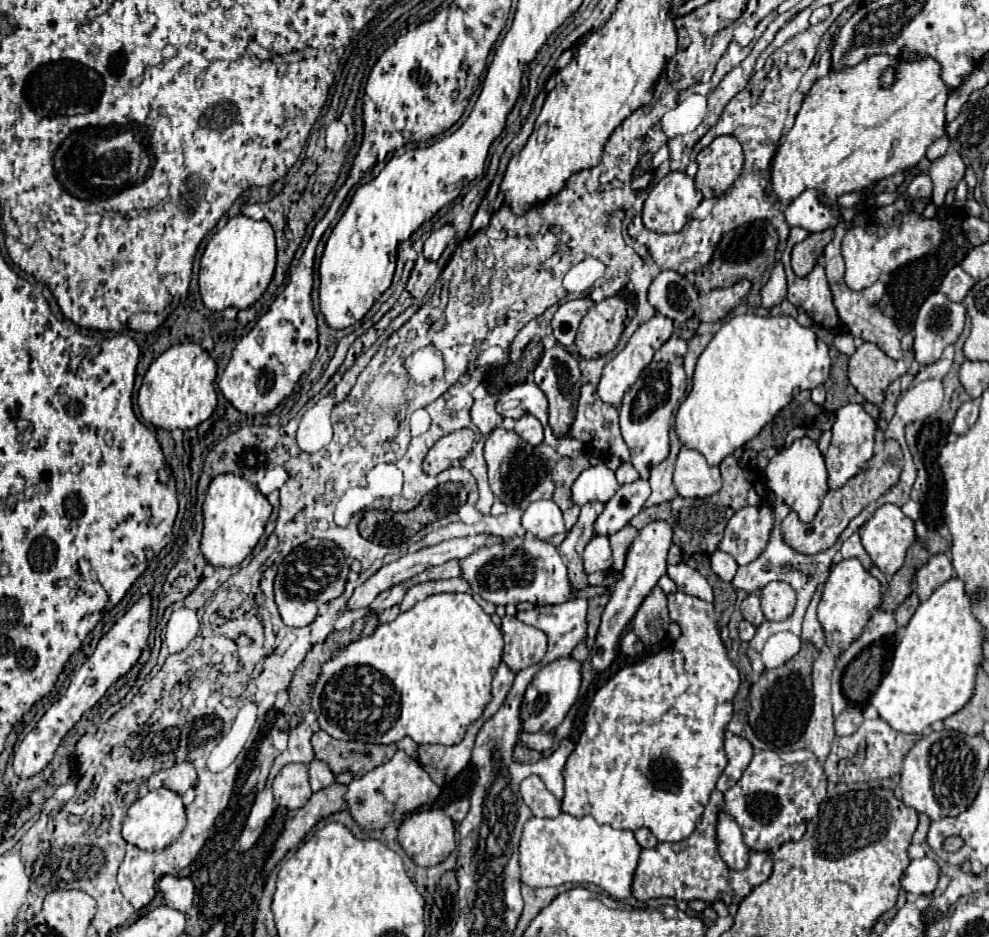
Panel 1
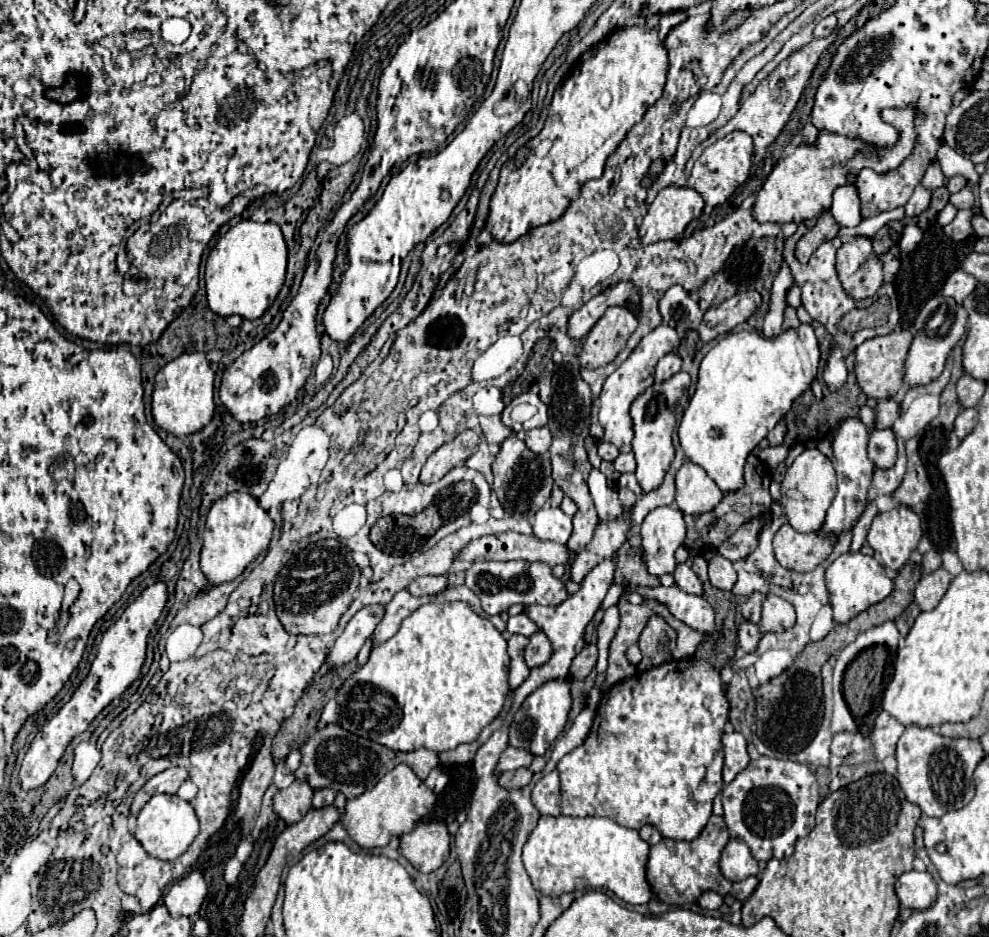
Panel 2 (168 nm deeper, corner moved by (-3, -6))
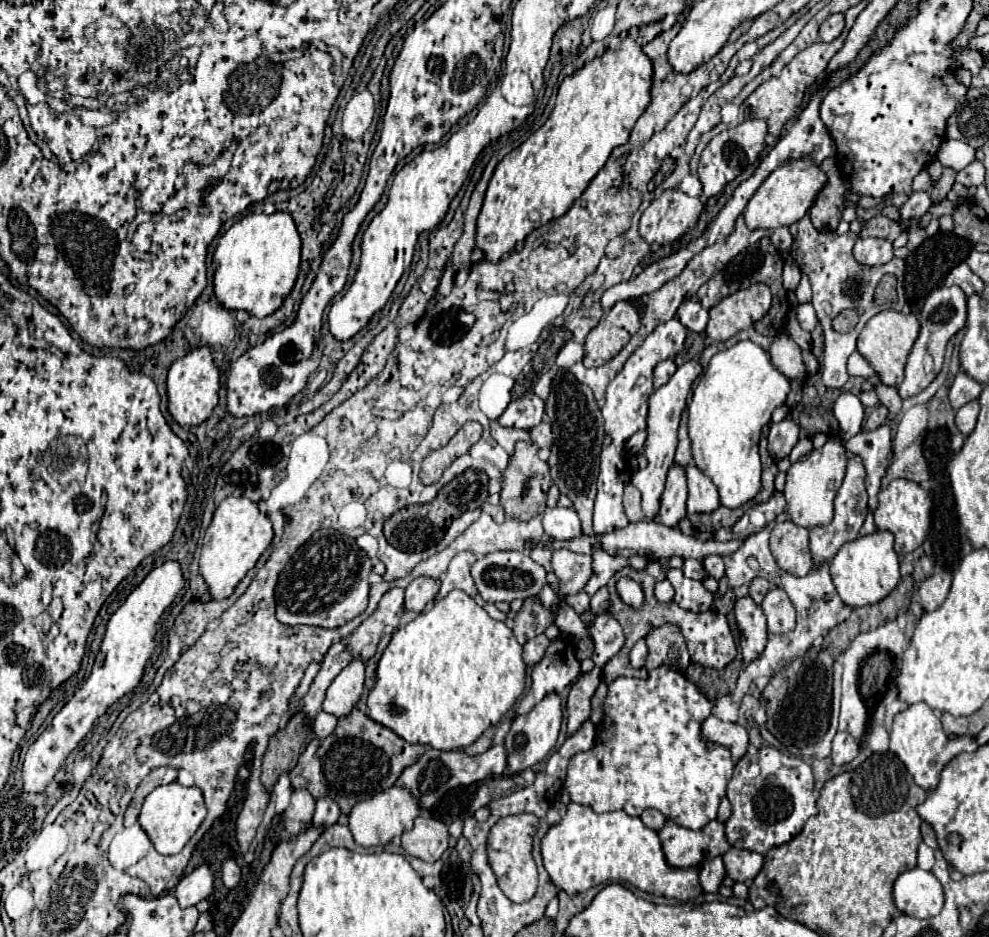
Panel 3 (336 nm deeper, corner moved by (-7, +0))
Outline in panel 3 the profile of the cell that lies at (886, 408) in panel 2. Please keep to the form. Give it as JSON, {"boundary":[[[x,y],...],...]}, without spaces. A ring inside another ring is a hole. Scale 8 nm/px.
{"boundary":[[[878,405],[878,407],[870,413],[870,417],[866,419],[866,423],[864,423],[862,431],[872,431],[872,429],[878,429],[878,427],[886,421],[886,417],[888,417],[888,409],[886,409],[884,405]]]}

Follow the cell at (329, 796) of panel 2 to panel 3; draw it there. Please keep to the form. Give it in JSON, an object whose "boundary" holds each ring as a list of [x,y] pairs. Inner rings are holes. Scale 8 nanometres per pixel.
{"boundary":[[[324,797],[324,799],[316,801],[314,827],[330,827],[338,821],[338,817],[340,817],[340,809],[330,797]]]}

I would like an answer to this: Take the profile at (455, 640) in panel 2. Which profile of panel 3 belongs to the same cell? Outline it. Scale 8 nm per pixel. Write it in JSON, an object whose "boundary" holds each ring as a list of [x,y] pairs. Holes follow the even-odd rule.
{"boundary":[[[452,591],[448,593],[444,599],[436,601],[434,605],[426,607],[422,613],[416,615],[416,619],[412,619],[410,623],[402,625],[390,645],[386,647],[380,663],[378,663],[378,671],[376,671],[376,685],[374,689],[370,691],[368,695],[368,711],[370,711],[370,717],[392,729],[398,737],[402,737],[404,741],[408,743],[418,743],[418,745],[428,745],[428,747],[434,747],[434,749],[442,749],[442,751],[456,751],[456,749],[466,749],[468,745],[472,745],[486,729],[494,727],[500,723],[500,719],[514,707],[514,703],[518,701],[518,697],[522,695],[524,691],[524,685],[526,685],[526,663],[522,659],[522,645],[516,641],[512,629],[508,629],[502,621],[494,621],[480,605],[474,603],[474,599],[470,595],[466,595],[464,591]]]}

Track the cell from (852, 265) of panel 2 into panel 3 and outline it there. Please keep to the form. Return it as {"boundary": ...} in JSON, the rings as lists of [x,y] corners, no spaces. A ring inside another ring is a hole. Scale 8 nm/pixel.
{"boundary":[[[868,237],[868,239],[858,239],[854,245],[854,257],[862,265],[884,265],[888,263],[892,255],[892,243],[886,239],[878,237]]]}

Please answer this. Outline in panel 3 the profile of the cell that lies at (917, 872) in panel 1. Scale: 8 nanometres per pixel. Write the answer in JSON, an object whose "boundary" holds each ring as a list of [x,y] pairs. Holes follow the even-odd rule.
{"boundary":[[[910,869],[894,881],[894,903],[910,917],[928,919],[942,911],[944,893],[940,881],[924,869]]]}

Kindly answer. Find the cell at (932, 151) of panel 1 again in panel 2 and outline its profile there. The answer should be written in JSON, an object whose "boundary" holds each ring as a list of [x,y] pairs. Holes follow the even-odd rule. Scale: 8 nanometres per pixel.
{"boundary":[[[934,161],[934,163],[928,167],[928,171],[926,171],[924,179],[922,179],[922,185],[924,185],[926,189],[938,189],[938,187],[944,185],[944,179],[946,179],[946,177],[944,177],[940,165]]]}

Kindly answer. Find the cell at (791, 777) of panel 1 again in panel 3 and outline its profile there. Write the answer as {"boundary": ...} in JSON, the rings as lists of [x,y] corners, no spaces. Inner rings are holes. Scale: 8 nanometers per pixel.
{"boundary":[[[770,745],[760,747],[754,755],[746,753],[736,763],[726,797],[732,803],[732,815],[724,823],[728,843],[736,849],[758,851],[762,855],[772,847],[792,841],[802,831],[806,819],[818,813],[810,765]],[[750,765],[756,767],[756,771],[752,769],[752,773],[748,773]]]}

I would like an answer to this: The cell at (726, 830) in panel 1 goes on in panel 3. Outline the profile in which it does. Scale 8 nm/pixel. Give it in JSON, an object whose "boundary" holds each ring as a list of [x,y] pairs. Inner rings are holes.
{"boundary":[[[730,847],[724,855],[724,865],[726,865],[726,875],[732,881],[746,881],[746,879],[754,879],[758,875],[758,871],[762,869],[764,857],[760,853],[752,853],[752,851],[742,851],[736,847]]]}

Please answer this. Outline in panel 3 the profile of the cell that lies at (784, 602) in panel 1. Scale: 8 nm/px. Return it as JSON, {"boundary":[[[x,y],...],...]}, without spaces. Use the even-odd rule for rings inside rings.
{"boundary":[[[770,589],[760,607],[768,619],[768,635],[784,635],[794,629],[796,611],[784,589]]]}

